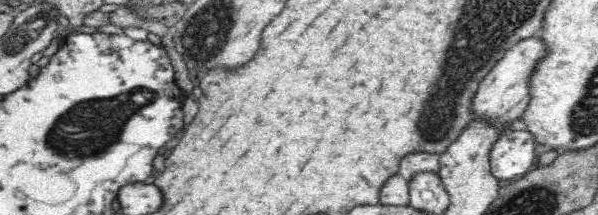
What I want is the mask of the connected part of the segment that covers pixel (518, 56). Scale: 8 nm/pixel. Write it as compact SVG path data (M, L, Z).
M540 33L517 42L506 50L506 54L494 64L494 68L481 82L476 96L472 98L474 119L484 117L494 121L496 125L518 120L528 108L528 102L532 100L532 93L530 93L532 92L532 74L546 56L548 56L548 45L540 37Z

